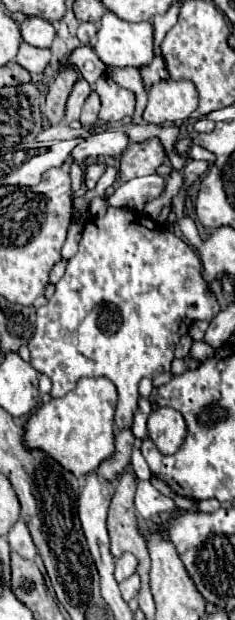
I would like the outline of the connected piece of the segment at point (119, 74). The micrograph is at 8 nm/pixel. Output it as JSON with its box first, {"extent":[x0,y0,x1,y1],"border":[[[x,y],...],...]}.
{"extent":[106,67,147,123],"border":[[[108,67],[106,73],[111,75],[111,79],[115,79],[117,85],[121,85],[121,87],[125,87],[125,89],[135,93],[137,107],[135,107],[135,113],[131,117],[131,123],[143,123],[141,115],[143,115],[145,105],[147,105],[147,93],[143,89],[143,81],[141,81],[139,69],[133,67]]]}

